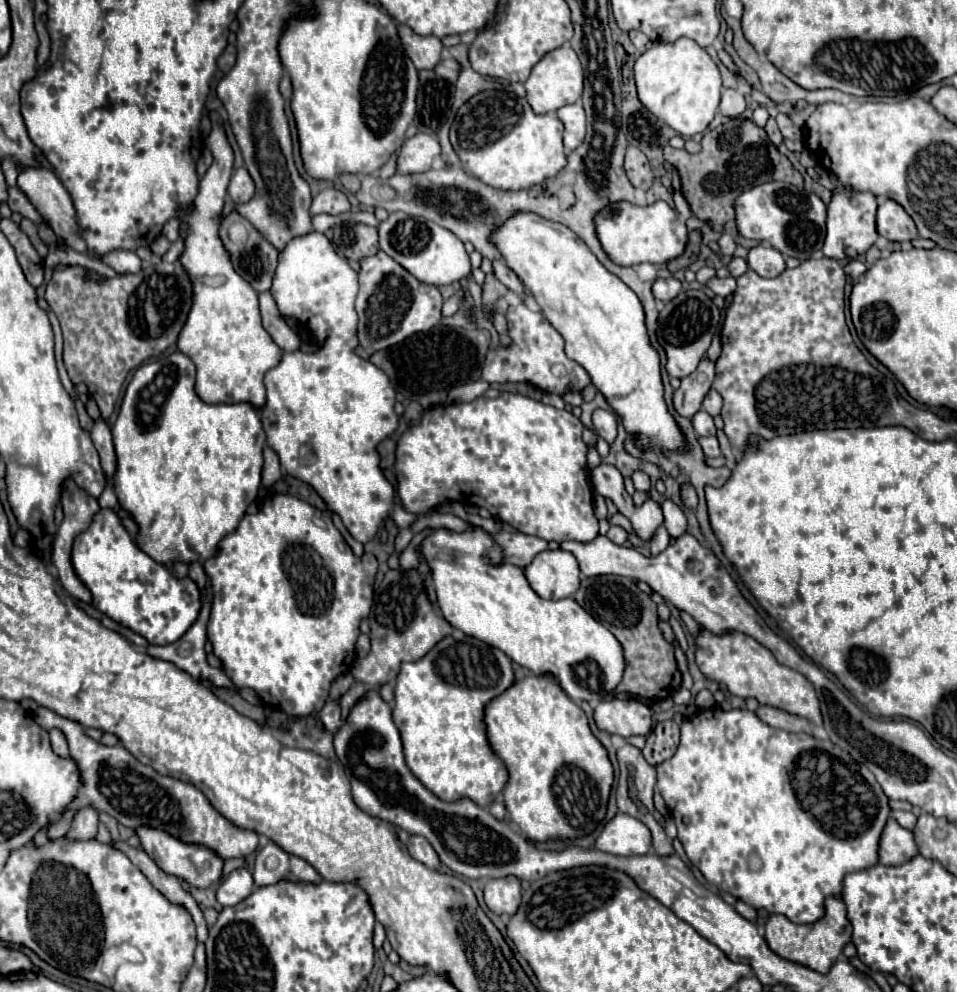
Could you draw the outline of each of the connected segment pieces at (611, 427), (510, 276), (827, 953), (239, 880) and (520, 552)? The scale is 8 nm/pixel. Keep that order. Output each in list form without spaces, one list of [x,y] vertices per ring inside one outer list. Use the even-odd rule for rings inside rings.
[[[597,408],[593,412],[593,426],[595,426],[597,434],[601,438],[605,438],[609,444],[615,440],[615,436],[617,436],[617,416],[613,412]]]
[[[495,260],[495,262],[493,262],[493,268],[495,268],[495,276],[497,276],[511,292],[515,292],[521,300],[527,298],[527,292],[525,292],[523,282],[517,278],[517,274],[513,274],[513,270],[509,270],[509,266],[505,266],[505,262]]]
[[[827,898],[825,904],[827,904],[827,914],[815,924],[795,924],[781,914],[771,914],[765,924],[765,942],[769,944],[769,948],[777,956],[789,962],[807,966],[819,974],[827,974],[835,964],[835,960],[839,958],[839,954],[843,952],[845,944],[851,942],[853,928],[851,928],[851,922],[847,920],[847,908],[843,900]]]
[[[233,870],[217,888],[217,902],[221,906],[237,906],[253,890],[253,876],[249,870]]]
[[[495,532],[489,534],[493,542],[501,548],[503,560],[501,564],[513,564],[519,568],[525,568],[531,564],[531,560],[549,548],[549,542],[537,536],[527,536],[523,532]]]

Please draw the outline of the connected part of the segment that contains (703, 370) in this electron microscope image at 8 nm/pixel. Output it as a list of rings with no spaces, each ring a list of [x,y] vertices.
[[[703,358],[697,370],[681,380],[681,386],[673,392],[673,406],[677,414],[691,418],[695,412],[701,410],[703,398],[711,388],[715,378],[715,364],[709,358]]]

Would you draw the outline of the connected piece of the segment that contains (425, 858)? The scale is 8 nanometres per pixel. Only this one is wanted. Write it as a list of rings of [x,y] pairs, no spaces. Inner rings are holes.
[[[411,836],[409,842],[407,842],[407,850],[415,860],[423,862],[431,870],[437,870],[441,866],[437,852],[431,848],[431,844],[423,836]]]

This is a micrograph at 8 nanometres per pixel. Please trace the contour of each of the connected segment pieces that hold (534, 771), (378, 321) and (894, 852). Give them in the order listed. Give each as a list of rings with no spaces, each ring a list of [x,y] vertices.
[[[529,674],[523,680],[515,680],[503,694],[495,696],[485,706],[483,722],[493,752],[509,772],[509,780],[503,788],[505,808],[529,840],[545,842],[551,838],[579,838],[597,828],[605,818],[613,784],[613,766],[601,742],[591,734],[585,712],[561,690],[553,674]]]
[[[385,252],[361,262],[359,296],[355,302],[359,314],[359,344],[367,352],[377,352],[403,342],[407,336],[431,330],[441,320],[441,292],[437,286],[417,282],[403,266],[397,266]]]
[[[889,818],[879,844],[879,862],[883,866],[901,866],[917,854],[919,850],[913,832],[901,828],[893,818]]]

